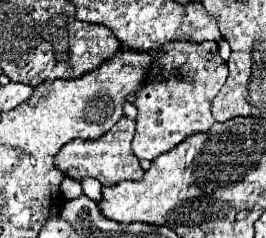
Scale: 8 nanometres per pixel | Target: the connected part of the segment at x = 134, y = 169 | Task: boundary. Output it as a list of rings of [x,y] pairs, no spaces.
[[[122,116],[120,122],[108,134],[104,134],[102,138],[98,138],[94,142],[80,142],[80,140],[76,140],[72,144],[66,144],[60,150],[60,156],[56,156],[56,166],[66,176],[72,176],[72,178],[94,176],[104,186],[112,186],[112,184],[118,184],[122,180],[140,180],[144,170],[140,168],[140,162],[134,156],[132,146],[130,146],[130,142],[134,138],[134,128],[136,128],[134,120]]]

